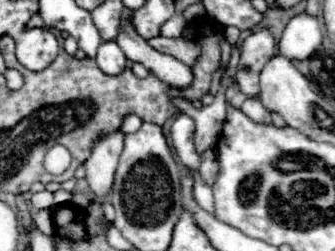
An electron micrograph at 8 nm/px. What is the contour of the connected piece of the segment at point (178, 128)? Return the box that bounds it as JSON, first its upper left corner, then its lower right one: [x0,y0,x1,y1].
[171,114,201,170]

